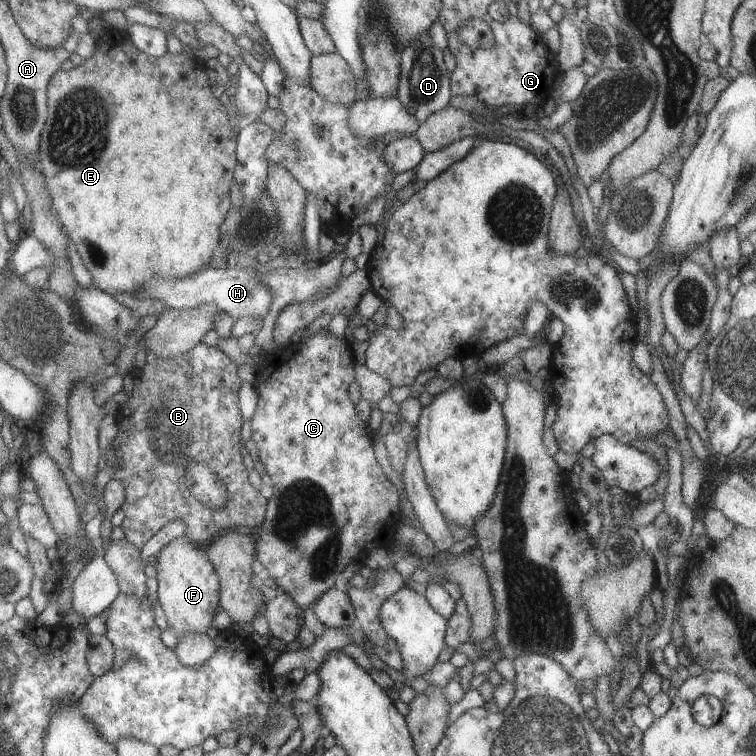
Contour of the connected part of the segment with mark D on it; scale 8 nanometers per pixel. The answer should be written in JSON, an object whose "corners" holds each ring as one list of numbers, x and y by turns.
{"corners":[[427,30,401,48,397,55,400,62,397,100,418,123,423,122,431,113,445,108,452,96,450,73,443,63,442,52,433,44]]}

